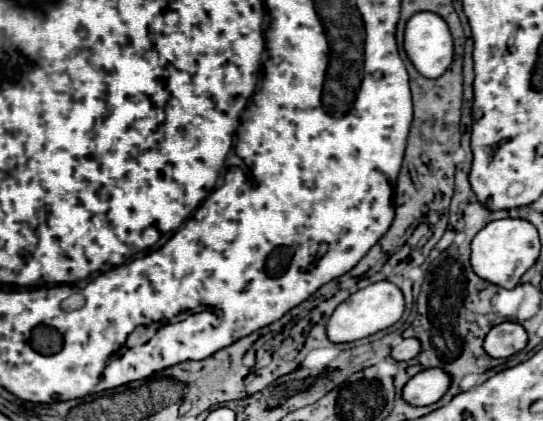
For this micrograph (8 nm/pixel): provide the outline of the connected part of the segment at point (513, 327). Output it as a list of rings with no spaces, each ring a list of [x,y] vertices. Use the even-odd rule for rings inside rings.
[[[503,322],[491,328],[483,346],[493,358],[509,358],[527,346],[527,332],[519,322]]]

